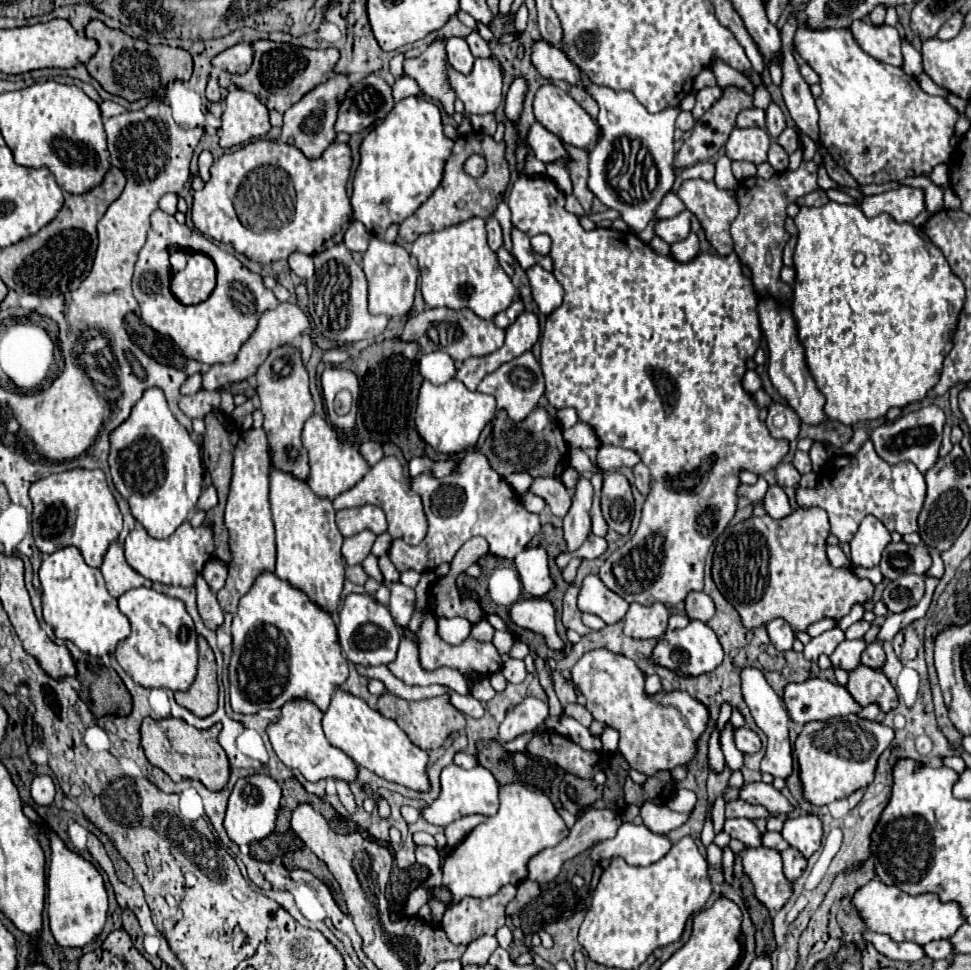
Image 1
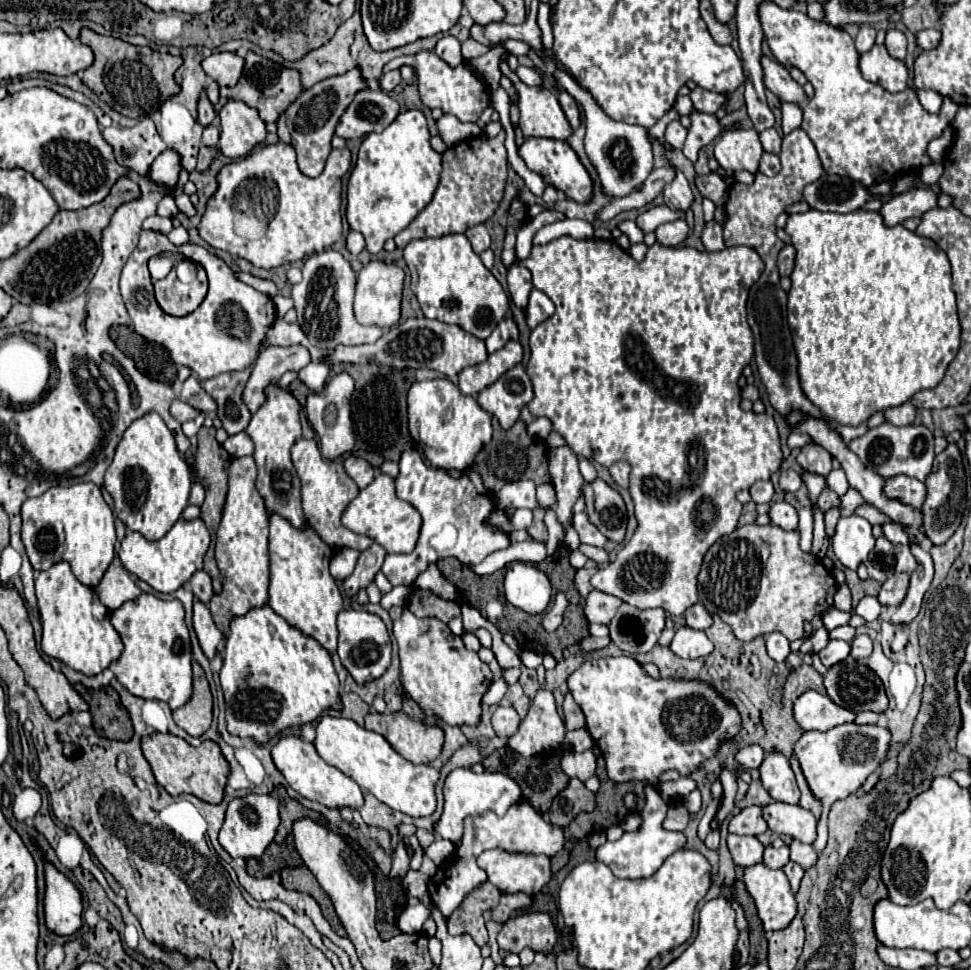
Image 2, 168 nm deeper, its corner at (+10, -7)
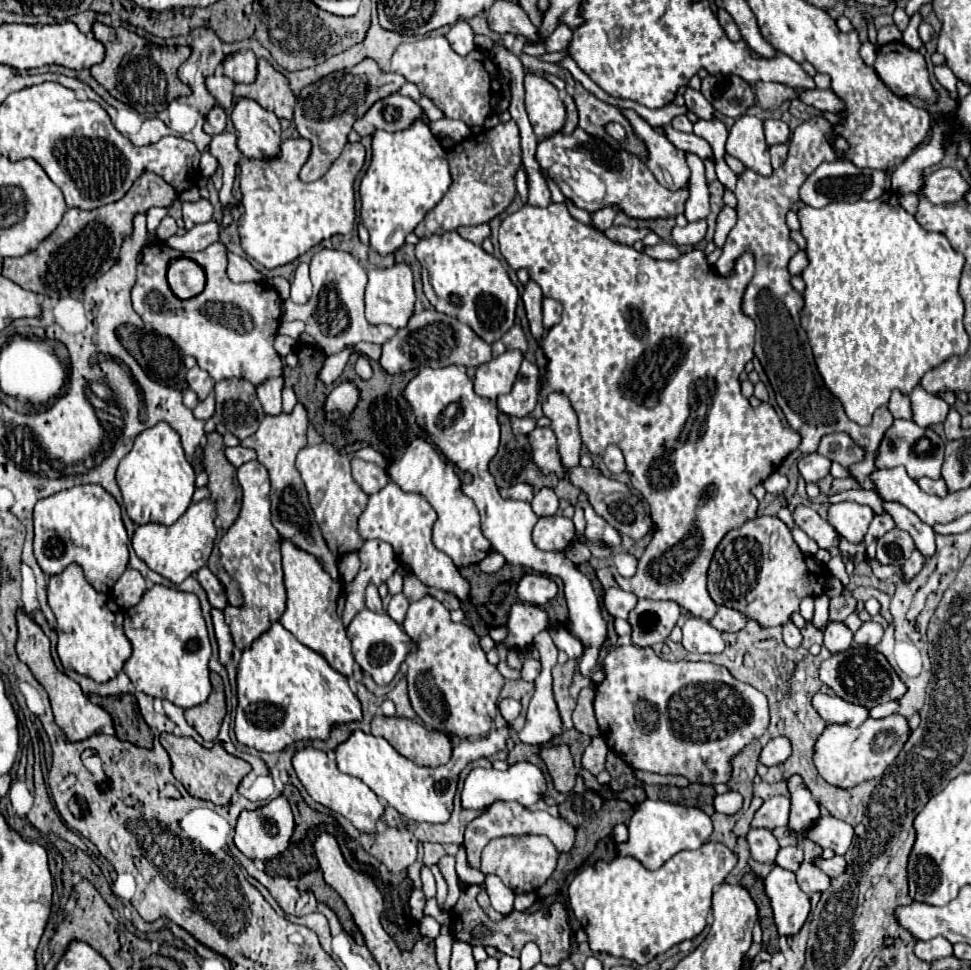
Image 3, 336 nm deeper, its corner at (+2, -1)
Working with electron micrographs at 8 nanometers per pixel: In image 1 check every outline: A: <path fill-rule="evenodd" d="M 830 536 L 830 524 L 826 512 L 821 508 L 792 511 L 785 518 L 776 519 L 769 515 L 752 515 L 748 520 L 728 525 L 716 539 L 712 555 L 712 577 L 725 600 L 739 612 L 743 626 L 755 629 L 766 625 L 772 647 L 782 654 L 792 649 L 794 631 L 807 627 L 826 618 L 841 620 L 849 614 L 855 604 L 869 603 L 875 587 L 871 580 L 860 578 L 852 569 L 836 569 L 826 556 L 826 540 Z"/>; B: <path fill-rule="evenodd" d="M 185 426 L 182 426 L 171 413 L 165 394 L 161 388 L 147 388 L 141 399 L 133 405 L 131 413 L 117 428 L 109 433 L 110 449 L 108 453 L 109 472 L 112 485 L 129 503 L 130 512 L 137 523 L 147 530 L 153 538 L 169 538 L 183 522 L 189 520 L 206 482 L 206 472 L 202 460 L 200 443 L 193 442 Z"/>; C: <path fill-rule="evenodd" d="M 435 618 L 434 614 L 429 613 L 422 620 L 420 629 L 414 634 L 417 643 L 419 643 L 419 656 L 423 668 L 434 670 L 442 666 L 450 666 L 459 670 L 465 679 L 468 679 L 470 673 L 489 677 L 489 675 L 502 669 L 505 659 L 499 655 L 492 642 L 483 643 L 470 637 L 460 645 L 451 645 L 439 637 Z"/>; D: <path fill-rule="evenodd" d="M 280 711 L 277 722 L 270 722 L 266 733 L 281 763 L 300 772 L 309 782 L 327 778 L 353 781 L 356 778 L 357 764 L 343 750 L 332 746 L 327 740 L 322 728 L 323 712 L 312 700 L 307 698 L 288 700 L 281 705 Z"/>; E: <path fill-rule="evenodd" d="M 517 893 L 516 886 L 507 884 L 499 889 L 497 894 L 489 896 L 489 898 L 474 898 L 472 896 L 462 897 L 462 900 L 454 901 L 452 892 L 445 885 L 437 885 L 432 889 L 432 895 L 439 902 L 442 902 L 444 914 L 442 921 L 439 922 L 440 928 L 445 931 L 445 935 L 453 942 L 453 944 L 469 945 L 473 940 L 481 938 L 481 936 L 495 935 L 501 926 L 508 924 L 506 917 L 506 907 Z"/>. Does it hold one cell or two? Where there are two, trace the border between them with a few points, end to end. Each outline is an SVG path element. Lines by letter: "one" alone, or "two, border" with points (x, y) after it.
A: two, border (766, 625), (772, 619), (781, 617), (793, 631)
B: one
C: one
D: one
E: one

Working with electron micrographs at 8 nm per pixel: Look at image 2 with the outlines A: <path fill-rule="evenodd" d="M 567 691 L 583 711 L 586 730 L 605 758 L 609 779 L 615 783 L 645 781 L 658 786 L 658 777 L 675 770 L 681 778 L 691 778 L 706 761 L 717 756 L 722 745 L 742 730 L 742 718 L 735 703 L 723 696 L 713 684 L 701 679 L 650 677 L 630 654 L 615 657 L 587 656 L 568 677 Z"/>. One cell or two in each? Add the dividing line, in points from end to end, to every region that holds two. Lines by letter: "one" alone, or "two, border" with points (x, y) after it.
A: one

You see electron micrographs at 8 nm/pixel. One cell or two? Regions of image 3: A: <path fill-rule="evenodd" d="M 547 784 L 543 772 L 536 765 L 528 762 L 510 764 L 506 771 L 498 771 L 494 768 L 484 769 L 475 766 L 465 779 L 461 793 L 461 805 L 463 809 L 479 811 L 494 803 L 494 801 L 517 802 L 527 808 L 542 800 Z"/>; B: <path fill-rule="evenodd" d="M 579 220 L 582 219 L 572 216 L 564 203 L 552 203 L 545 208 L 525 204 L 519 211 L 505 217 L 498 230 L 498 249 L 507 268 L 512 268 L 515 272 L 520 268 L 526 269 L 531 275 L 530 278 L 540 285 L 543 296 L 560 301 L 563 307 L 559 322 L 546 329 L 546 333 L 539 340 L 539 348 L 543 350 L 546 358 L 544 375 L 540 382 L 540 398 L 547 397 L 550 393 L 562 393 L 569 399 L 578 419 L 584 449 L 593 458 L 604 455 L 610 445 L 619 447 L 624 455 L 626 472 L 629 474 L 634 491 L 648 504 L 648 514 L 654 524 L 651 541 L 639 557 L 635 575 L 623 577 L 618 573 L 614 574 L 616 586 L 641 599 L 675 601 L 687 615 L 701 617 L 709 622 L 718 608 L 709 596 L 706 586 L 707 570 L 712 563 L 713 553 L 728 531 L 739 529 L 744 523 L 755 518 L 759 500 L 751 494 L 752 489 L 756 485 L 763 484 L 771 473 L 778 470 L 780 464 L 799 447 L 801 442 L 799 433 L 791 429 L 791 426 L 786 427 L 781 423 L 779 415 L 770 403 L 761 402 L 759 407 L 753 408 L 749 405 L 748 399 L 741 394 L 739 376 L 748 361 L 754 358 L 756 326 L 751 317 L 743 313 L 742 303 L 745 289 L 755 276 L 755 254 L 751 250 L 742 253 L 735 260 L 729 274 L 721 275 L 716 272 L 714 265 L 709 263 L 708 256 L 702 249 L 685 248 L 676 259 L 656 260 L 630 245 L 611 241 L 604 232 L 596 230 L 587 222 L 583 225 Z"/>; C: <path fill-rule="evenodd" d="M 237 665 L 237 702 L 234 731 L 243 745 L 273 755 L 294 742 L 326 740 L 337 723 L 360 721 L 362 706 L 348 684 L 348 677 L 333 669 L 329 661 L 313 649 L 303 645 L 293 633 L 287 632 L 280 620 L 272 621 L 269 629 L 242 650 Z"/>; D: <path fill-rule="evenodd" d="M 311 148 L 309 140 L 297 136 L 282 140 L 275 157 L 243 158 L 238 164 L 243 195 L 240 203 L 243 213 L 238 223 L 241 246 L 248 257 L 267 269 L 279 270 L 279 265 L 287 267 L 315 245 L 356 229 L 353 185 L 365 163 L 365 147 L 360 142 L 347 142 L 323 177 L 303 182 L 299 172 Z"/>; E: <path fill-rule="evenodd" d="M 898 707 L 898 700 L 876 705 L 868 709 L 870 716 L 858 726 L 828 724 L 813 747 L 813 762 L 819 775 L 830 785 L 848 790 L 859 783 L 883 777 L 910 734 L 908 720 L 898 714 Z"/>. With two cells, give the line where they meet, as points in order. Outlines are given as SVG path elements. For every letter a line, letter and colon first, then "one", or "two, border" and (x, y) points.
A: one
B: one
C: one
D: one
E: two, border (897, 712), (880, 718), (869, 716)

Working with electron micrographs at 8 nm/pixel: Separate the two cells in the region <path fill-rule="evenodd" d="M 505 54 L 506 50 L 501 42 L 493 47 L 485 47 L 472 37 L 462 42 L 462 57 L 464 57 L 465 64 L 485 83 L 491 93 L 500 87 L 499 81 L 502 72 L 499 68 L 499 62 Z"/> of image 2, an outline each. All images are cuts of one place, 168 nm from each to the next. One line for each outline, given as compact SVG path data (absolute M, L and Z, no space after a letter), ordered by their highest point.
M469 37L465 42L462 42L462 57L464 57L465 61L474 57L480 57L484 53L487 53L489 49L490 47L485 47L485 45Z
M499 42L495 46L490 47L489 51L480 57L474 57L465 61L469 69L485 83L485 86L487 86L488 91L491 93L500 87L499 81L502 77L502 72L499 68L499 62L505 54L505 47L503 47L503 43Z

